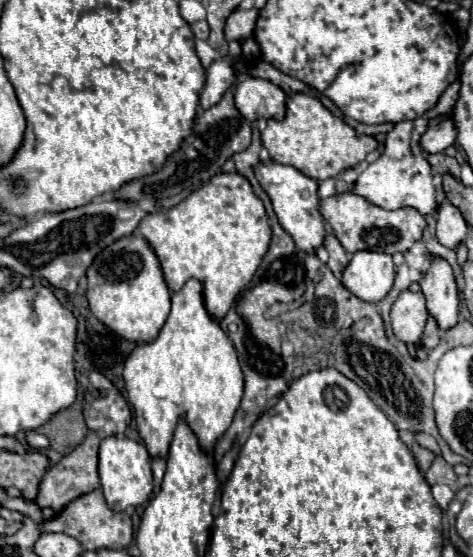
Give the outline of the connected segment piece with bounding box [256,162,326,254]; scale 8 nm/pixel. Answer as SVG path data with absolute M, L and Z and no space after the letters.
M268 162L268 164L258 164L256 166L256 178L260 180L262 188L268 192L268 196L272 198L272 206L274 212L280 220L280 226L292 236L294 244L308 254L314 254L320 246L324 246L324 224L318 212L318 198L316 198L316 188L318 182L304 176L302 172L298 172L292 166L282 166L278 162Z

